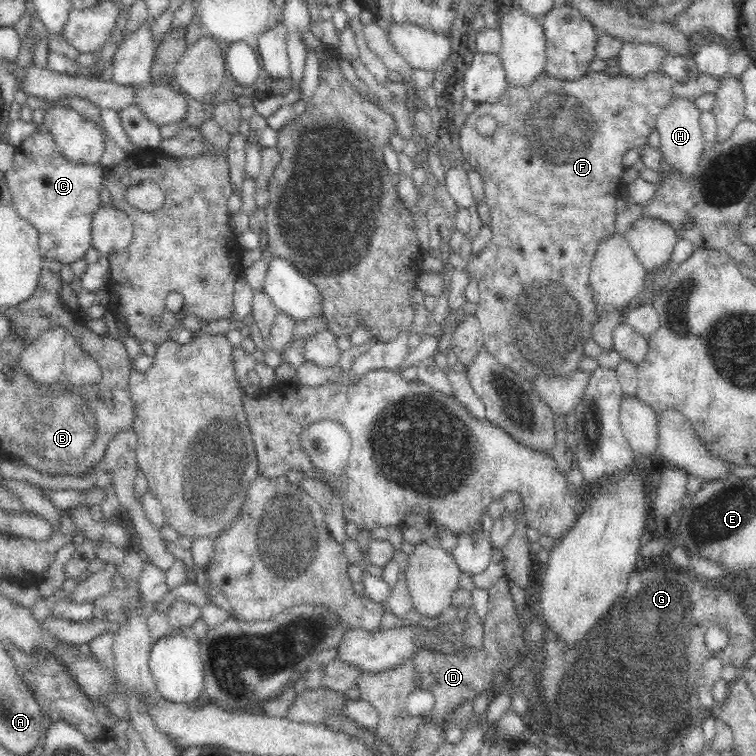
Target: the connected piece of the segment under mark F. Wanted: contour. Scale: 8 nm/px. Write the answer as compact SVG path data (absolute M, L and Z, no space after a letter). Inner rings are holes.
M593 71L573 81L563 81L545 72L540 73L531 83L526 86L508 83L500 98L493 103L480 103L474 111L466 117L461 128L460 149L464 153L465 165L480 174L484 186L483 202L490 209L490 222L488 226L492 230L492 240L488 246L479 252L472 260L472 265L466 266L468 277L476 281L479 289L479 301L475 315L479 320L484 342L483 347L498 361L507 366L516 374L525 377L532 383L534 376L542 370L545 376L564 376L570 372L578 371L578 364L585 357L583 353L584 342L593 338L592 326L605 316L596 313L596 301L589 282L589 273L592 260L596 256L602 242L606 242L612 234L616 233L615 222L617 221L616 201L619 196L622 173L626 167L622 158L629 150L638 150L645 145L648 135L655 129L655 124L661 110L676 98L672 97L672 86L675 80L650 72L643 77L634 78L622 74L611 75L604 71ZM482 116L492 116L496 120L496 128L491 136L482 135L476 130L476 121Z

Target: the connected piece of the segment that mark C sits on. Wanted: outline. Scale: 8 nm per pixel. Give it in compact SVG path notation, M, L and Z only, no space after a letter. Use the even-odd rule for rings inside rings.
M36 129L24 142L16 147L12 166L5 174L7 185L12 193L12 201L20 218L33 224L39 235L39 254L44 260L71 265L83 260L92 247L92 223L96 212L101 208L99 196L102 174L106 171L100 163L80 163L66 159L56 145L56 139L48 131Z

